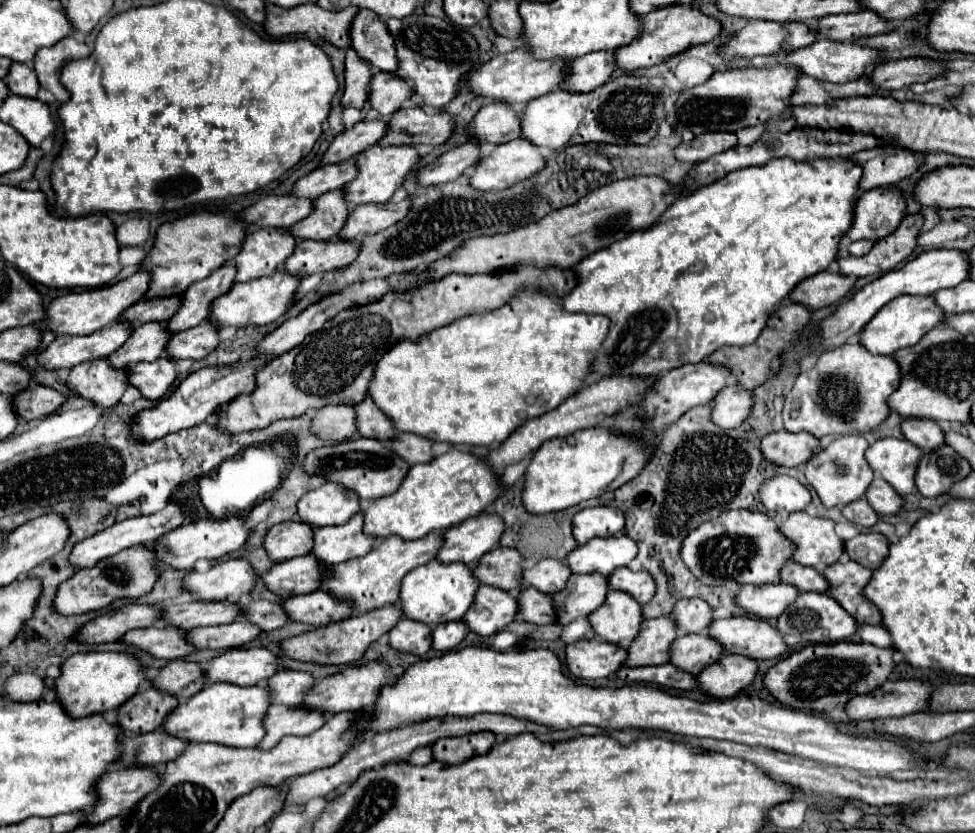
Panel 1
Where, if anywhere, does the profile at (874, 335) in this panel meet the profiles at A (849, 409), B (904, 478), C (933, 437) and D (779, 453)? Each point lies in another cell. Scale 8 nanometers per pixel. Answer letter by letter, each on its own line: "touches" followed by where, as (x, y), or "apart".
A: touches (871, 352)
B: apart
C: apart
D: apart

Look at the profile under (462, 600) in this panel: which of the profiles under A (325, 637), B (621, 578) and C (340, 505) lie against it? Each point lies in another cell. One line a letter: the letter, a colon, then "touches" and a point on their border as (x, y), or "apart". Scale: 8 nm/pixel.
A: touches (400, 609)
B: apart
C: apart

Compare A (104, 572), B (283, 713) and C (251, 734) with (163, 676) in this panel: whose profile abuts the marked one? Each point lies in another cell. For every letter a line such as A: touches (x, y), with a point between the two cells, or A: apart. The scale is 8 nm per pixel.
A: apart
B: apart
C: touches (192, 695)

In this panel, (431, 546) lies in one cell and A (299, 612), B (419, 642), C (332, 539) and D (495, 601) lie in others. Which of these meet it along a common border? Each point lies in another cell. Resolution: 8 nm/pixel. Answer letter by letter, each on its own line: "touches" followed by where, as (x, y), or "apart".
A: touches (337, 600)
B: apart
C: touches (353, 557)
D: apart

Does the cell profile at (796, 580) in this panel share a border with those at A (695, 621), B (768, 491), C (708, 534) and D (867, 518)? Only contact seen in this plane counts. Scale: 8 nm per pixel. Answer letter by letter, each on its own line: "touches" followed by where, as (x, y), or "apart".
A: apart
B: apart
C: touches (781, 568)
D: apart

